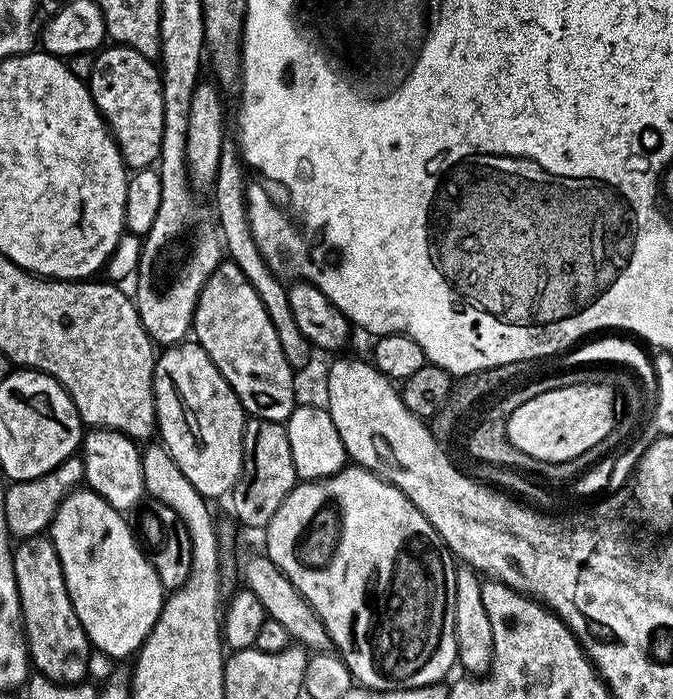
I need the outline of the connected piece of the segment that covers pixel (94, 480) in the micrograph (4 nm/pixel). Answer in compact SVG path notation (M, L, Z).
M109 428L89 429L81 437L80 447L87 487L98 493L111 508L127 512L145 495L140 453L139 445L120 431Z

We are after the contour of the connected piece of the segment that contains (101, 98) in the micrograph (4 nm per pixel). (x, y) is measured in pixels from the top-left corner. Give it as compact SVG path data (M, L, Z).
M111 46L97 51L94 70L86 81L92 101L108 131L116 139L125 165L129 169L151 168L159 161L162 146L162 86L160 69L138 50L127 46Z

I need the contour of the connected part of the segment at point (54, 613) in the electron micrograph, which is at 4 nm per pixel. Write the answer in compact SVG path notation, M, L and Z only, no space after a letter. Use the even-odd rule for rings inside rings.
M47 535L29 536L15 545L12 565L18 586L20 613L24 619L22 627L35 671L54 683L81 683L89 675L90 645L82 622L78 622L78 614L70 602L58 550L54 550Z

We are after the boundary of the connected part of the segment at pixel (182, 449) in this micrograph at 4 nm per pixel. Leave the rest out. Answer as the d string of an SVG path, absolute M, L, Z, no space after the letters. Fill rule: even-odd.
M181 342L168 347L156 357L154 374L154 402L156 403L156 426L159 439L168 453L174 458L178 470L186 474L186 478L205 498L212 496L227 497L232 487L238 482L240 471L244 465L244 422L246 413L234 390L222 378L218 366L195 342Z

